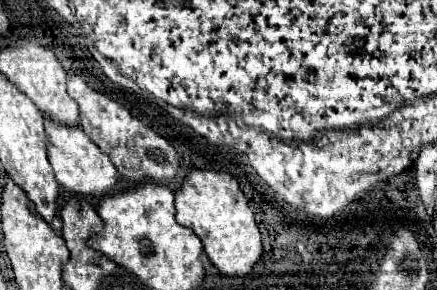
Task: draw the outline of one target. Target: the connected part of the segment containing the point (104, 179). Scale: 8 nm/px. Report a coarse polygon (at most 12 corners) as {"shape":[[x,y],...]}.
{"shape":[[44,119],[66,191],[112,193],[118,171],[80,127]]}

